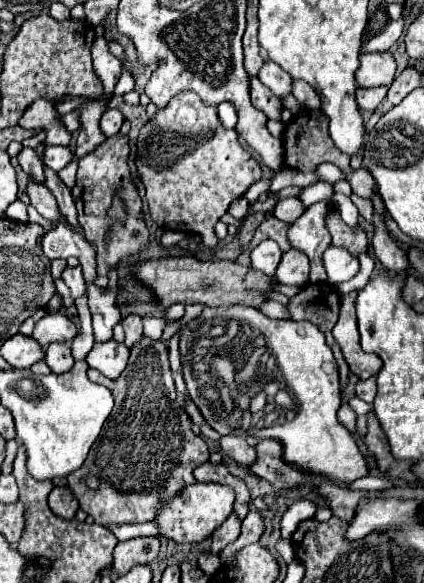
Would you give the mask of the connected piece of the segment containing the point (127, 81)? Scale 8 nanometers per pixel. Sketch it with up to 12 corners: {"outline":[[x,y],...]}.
{"outline":[[123,66],[114,96],[134,90],[134,78]]}

